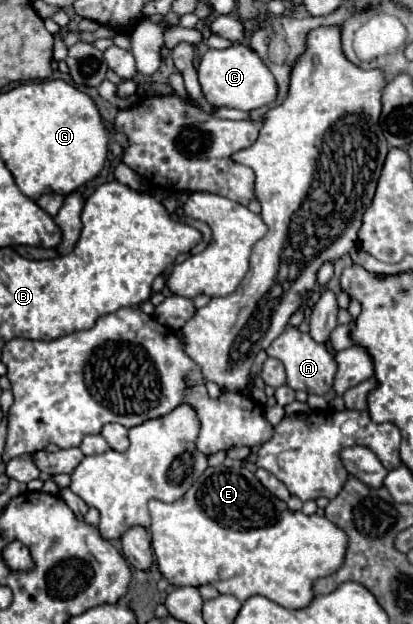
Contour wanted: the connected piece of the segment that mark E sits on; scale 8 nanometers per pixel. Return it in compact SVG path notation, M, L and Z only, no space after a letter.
M245 466L207 468L197 482L173 504L149 500L151 548L161 576L173 586L211 584L221 594L231 594L245 602L259 594L283 608L305 608L313 600L311 584L319 576L329 576L345 558L345 532L323 516L291 512L283 500L273 496Z

